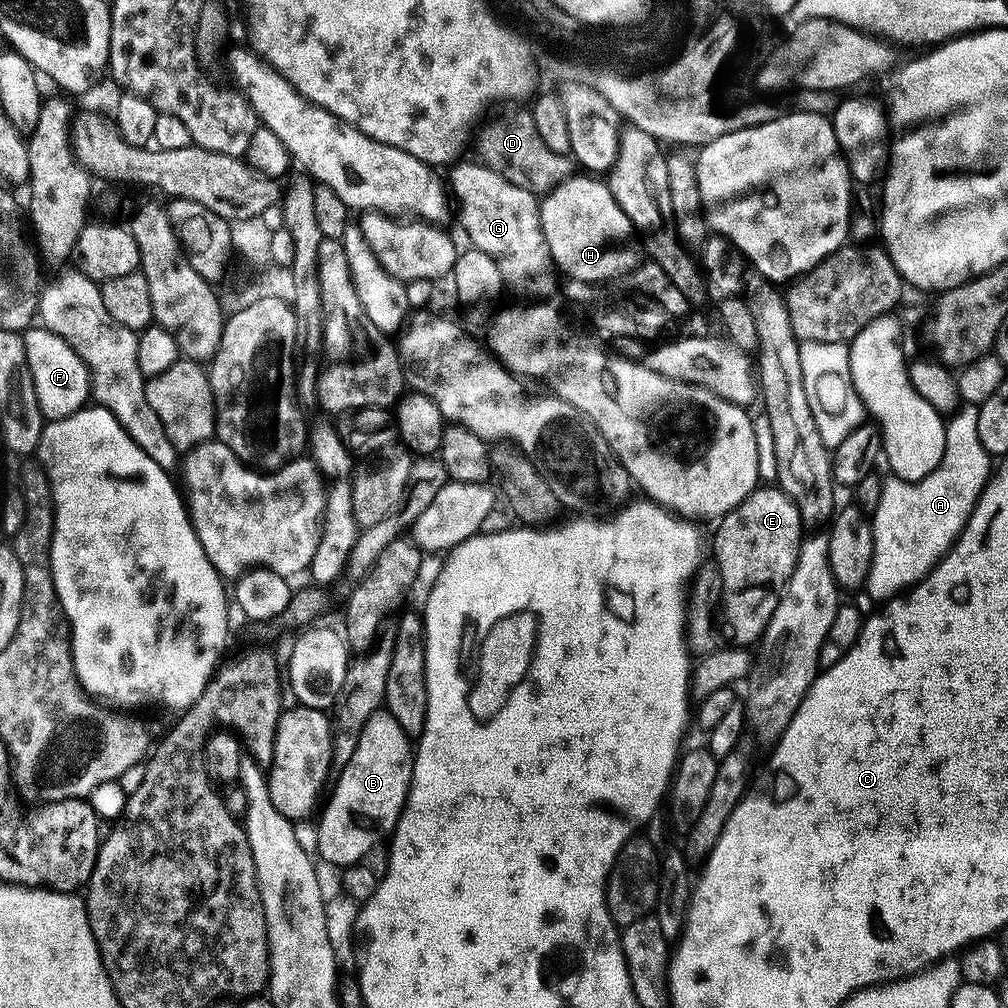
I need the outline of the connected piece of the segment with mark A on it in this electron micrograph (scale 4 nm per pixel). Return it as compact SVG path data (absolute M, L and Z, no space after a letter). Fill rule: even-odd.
M964 404L956 409L944 429L946 446L938 467L921 480L884 480L884 493L871 517L874 554L866 581L872 600L887 602L913 584L920 583L948 553L964 523L970 518L988 477L994 471L993 457L978 438L978 407Z

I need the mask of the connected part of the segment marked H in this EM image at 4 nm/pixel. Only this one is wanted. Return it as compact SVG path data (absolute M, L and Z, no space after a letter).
M573 174L553 188L539 201L540 229L546 238L546 246L552 255L552 263L565 273L565 277L583 282L591 286L599 280L612 280L615 276L631 273L638 263L638 240L630 218L618 206L612 192L603 179L593 178L588 174Z

